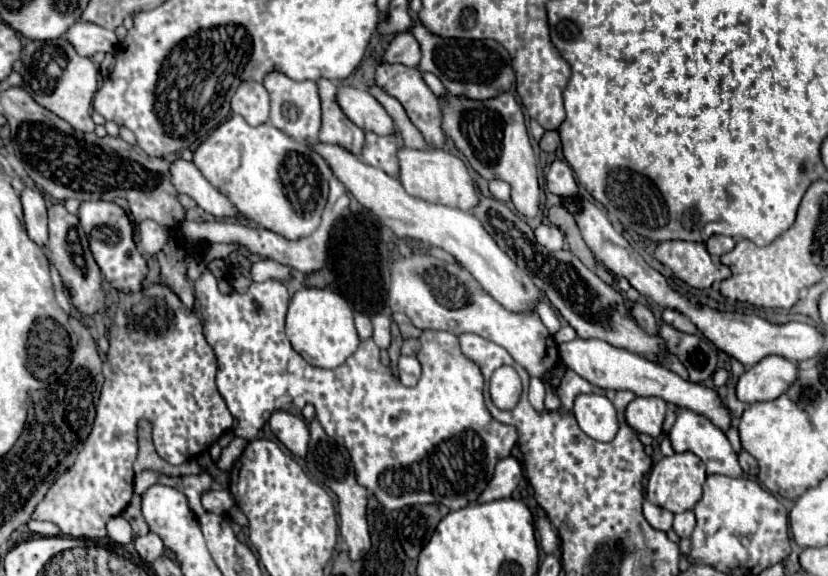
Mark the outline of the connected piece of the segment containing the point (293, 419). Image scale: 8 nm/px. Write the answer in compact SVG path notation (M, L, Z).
M274 412L270 416L270 428L276 434L276 438L294 454L304 458L308 450L308 422L300 416L294 416L290 412Z

